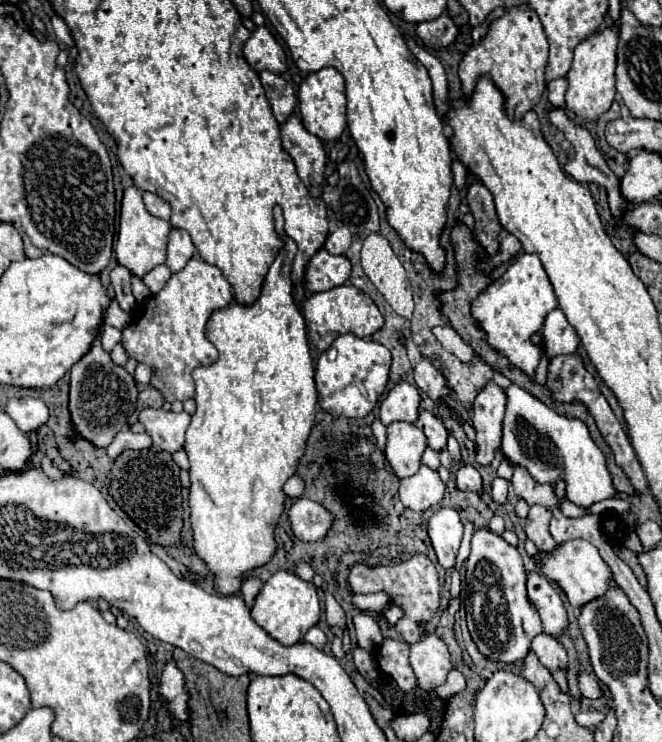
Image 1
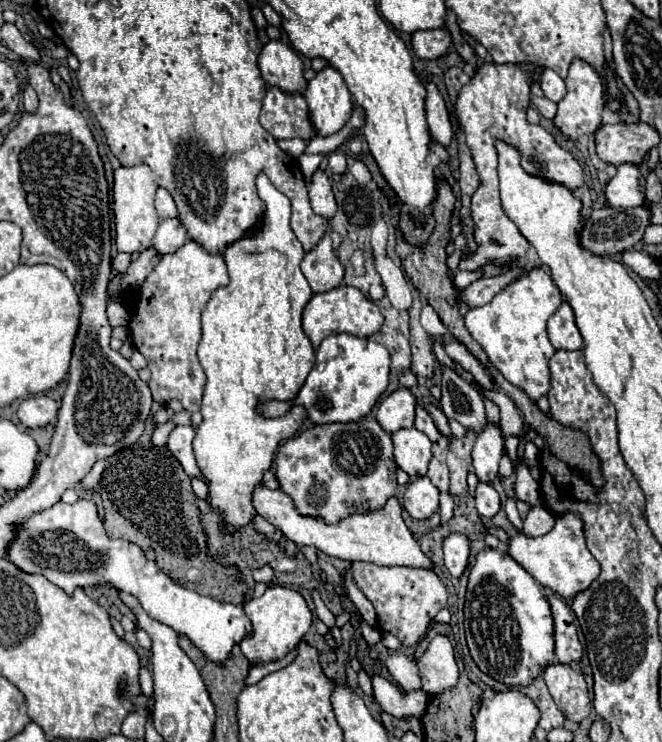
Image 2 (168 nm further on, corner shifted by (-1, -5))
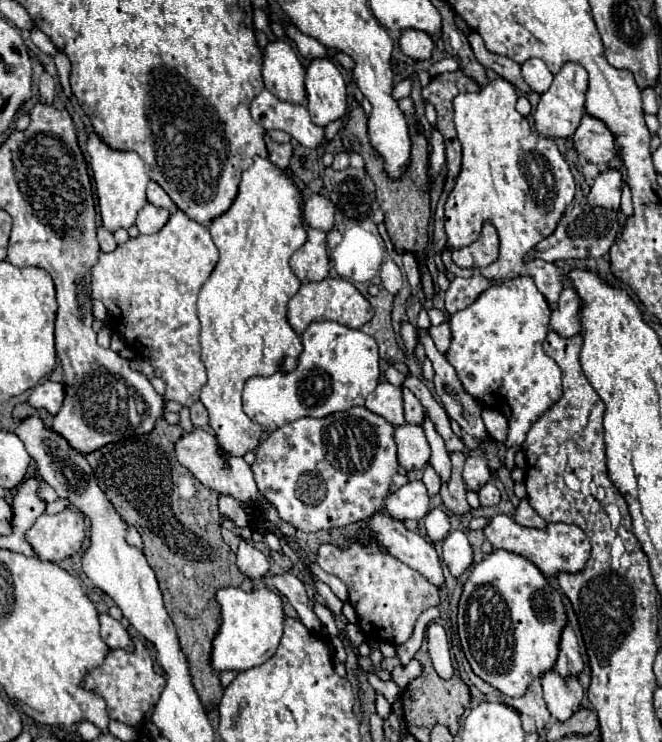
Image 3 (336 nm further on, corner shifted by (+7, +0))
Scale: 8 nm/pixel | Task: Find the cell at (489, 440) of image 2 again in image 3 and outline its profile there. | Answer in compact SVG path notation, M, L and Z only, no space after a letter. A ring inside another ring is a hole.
M471 450L467 454L465 466L463 466L463 482L465 482L465 486L469 490L477 492L489 480L491 480L491 474L489 474L489 466L487 466L487 460L485 460L483 452L481 450Z

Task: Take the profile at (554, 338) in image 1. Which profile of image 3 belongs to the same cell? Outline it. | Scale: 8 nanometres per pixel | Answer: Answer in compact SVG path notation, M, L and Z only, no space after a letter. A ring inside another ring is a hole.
M565 288L559 298L559 308L551 314L551 330L561 336L575 336L581 332L581 298L575 288Z

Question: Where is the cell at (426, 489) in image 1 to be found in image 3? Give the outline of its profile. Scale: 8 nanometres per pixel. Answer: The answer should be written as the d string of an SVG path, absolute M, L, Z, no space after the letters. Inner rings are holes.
M411 480L397 492L391 492L385 498L385 512L395 520L425 518L429 512L429 496L425 484L421 480Z

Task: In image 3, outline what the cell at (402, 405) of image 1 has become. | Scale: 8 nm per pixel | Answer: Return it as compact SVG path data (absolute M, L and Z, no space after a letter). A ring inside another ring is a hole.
M381 382L369 396L365 402L365 408L383 416L387 422L391 422L393 426L401 426L405 422L403 418L403 398L401 398L401 388L389 384L389 382Z

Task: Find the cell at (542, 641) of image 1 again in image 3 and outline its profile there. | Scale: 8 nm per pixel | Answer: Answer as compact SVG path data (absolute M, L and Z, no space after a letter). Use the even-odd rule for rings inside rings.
M555 670L543 674L541 678L545 704L553 718L565 722L579 708L583 698L583 688L577 678L561 678Z

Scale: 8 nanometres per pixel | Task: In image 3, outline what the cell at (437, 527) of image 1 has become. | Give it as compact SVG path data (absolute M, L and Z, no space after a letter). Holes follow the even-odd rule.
M449 532L443 540L443 560L449 566L451 574L459 578L473 564L473 548L465 532Z

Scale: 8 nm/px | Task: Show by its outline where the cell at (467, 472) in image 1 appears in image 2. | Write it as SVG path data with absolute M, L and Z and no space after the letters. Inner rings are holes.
M479 483L475 489L475 507L477 507L479 515L493 517L501 509L499 493L489 483Z

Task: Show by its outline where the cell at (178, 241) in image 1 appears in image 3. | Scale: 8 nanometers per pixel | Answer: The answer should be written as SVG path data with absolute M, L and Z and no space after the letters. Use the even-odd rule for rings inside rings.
M147 202L147 204L139 210L135 226L139 228L141 234L151 234L151 232L157 232L159 228L163 228L163 224L167 222L167 216L169 216L169 210L157 208L157 206L153 206L151 202Z

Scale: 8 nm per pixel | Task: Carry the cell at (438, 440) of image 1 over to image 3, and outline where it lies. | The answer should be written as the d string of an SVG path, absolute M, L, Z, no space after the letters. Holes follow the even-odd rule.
M403 386L403 404L405 404L405 420L409 424L423 424L425 420L425 408L415 398L415 394Z

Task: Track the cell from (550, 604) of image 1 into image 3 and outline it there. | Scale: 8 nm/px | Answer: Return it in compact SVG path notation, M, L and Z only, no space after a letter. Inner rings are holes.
M565 628L563 630L563 638L561 638L561 652L555 664L555 672L561 674L563 678L569 676L579 676L583 672L583 656L581 656L581 648L577 644L577 636L573 632L573 628Z

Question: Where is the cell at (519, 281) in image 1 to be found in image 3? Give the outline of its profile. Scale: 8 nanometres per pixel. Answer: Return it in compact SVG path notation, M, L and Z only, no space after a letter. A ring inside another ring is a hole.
M529 276L491 286L461 312L449 318L451 346L445 354L463 388L483 408L501 412L509 422L507 448L521 446L527 432L563 394L561 368L543 352L551 308Z

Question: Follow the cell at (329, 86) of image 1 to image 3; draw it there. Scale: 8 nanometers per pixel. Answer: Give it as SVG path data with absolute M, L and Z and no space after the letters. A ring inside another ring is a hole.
M315 58L307 66L305 88L309 100L307 110L315 124L327 126L329 122L345 116L347 112L345 80L329 58Z

